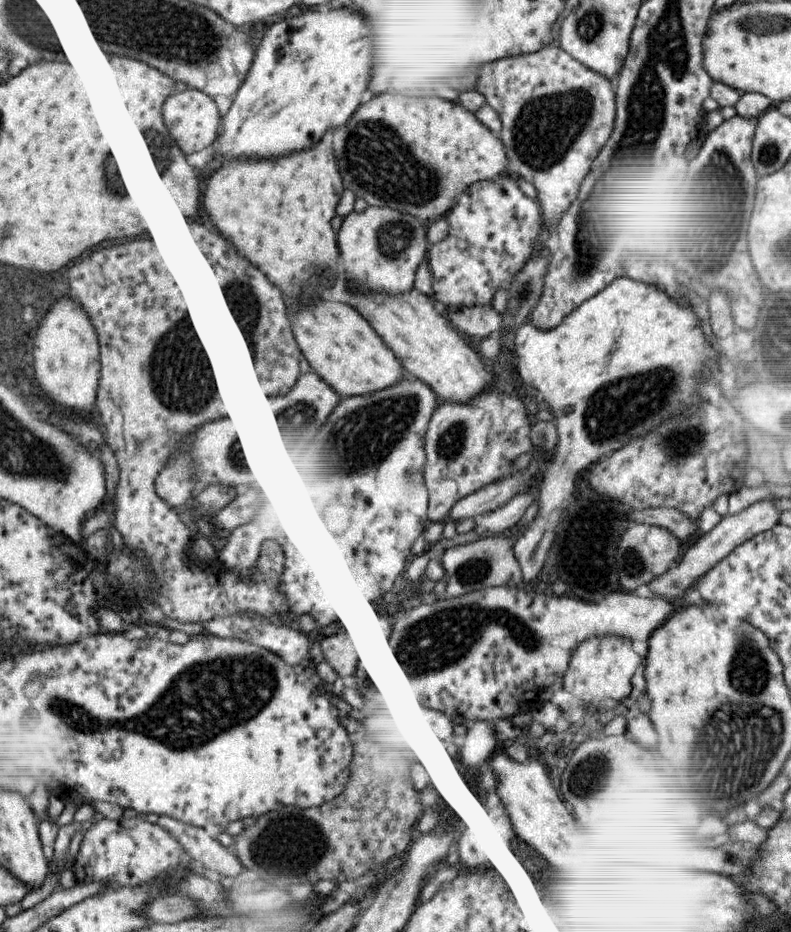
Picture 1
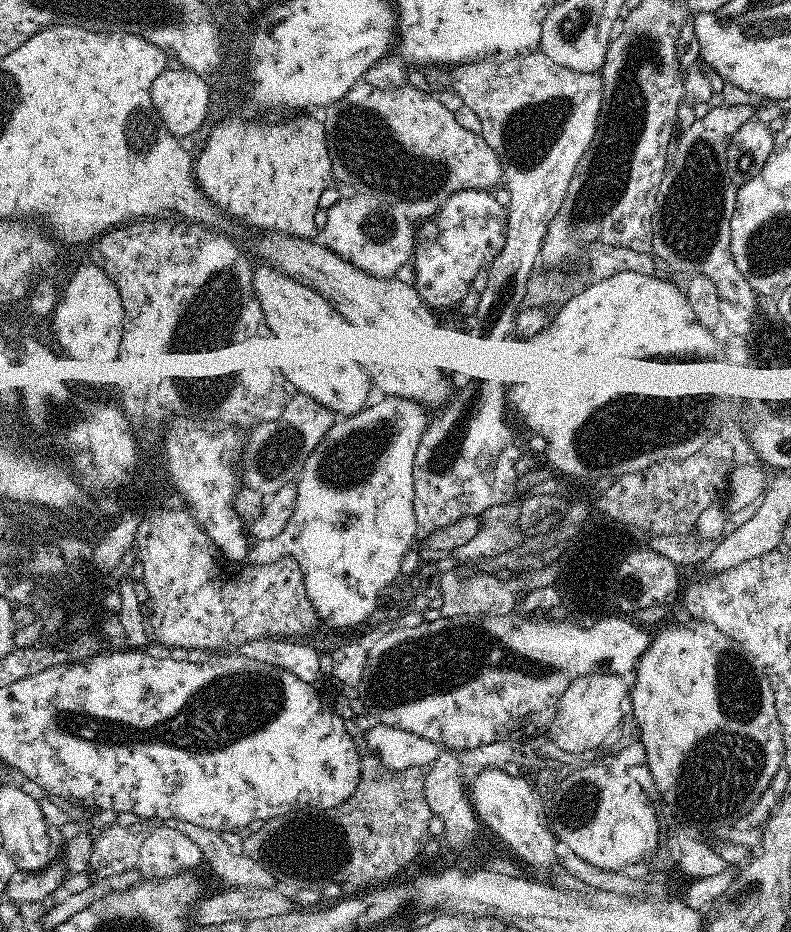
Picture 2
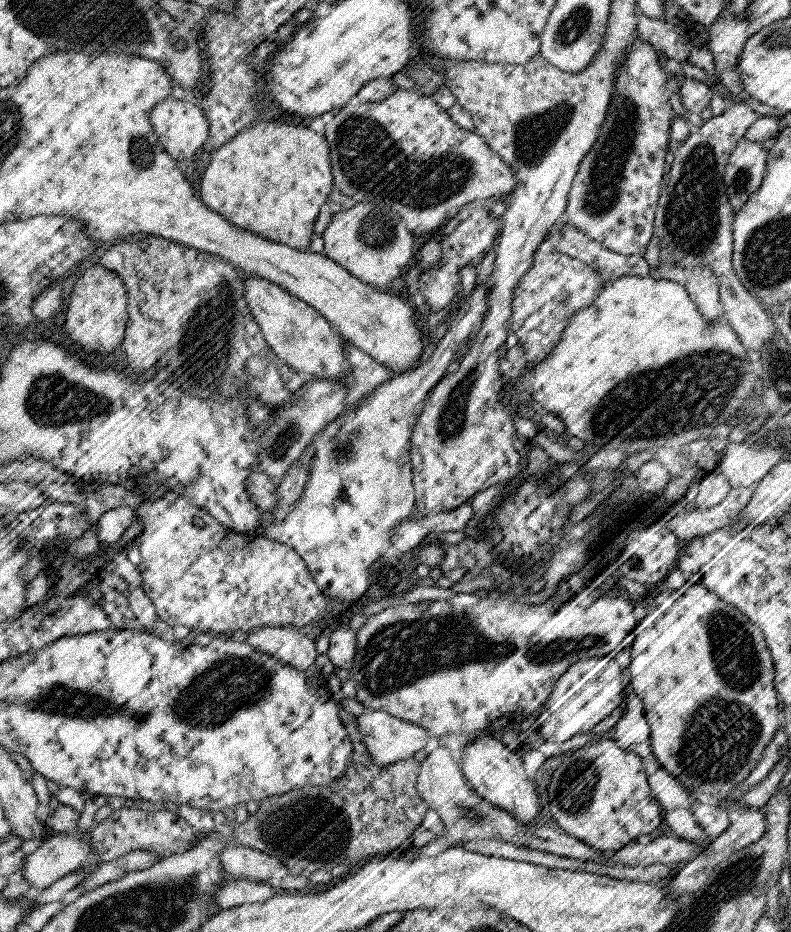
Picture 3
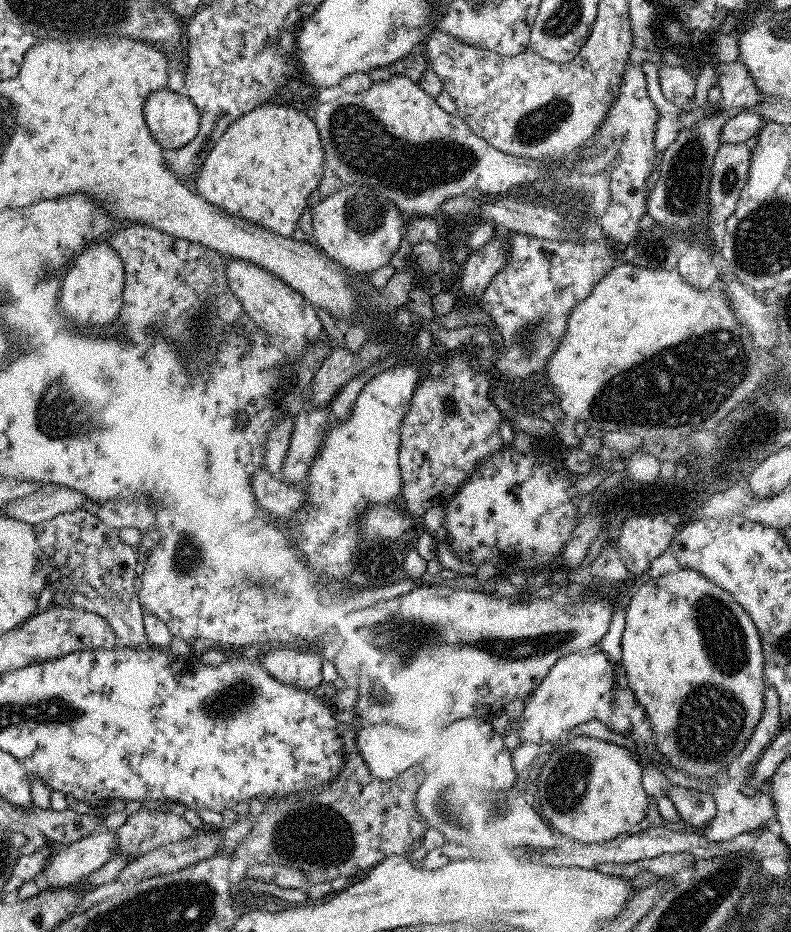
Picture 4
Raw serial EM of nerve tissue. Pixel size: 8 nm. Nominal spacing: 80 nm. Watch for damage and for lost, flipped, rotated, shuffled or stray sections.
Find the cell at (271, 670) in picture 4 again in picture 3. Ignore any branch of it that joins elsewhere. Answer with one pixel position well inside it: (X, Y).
(286, 644)

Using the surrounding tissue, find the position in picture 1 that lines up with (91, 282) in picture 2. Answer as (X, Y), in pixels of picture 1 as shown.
(74, 300)

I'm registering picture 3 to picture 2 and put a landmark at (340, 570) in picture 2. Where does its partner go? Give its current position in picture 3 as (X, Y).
(340, 551)

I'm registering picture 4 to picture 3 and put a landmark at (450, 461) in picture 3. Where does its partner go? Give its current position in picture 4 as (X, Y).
(442, 452)

